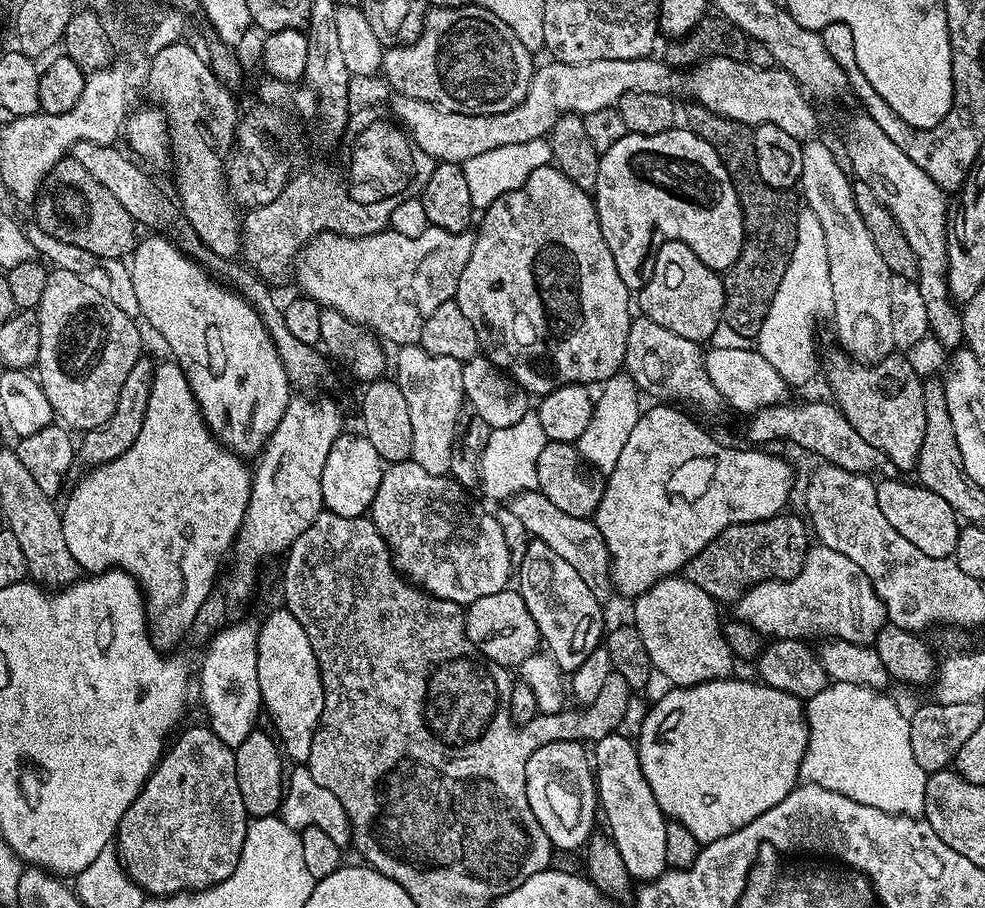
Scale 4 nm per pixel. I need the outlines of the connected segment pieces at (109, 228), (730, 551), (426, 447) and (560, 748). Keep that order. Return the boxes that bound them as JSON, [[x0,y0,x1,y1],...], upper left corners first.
[[34,158,138,260],[684,515,810,602],[394,344,466,476],[526,740,598,849]]

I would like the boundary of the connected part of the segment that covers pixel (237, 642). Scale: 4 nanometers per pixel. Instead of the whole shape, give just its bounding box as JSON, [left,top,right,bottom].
[200,618,262,750]

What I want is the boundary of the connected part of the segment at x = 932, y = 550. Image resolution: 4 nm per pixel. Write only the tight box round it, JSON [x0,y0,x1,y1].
[876,478,962,560]

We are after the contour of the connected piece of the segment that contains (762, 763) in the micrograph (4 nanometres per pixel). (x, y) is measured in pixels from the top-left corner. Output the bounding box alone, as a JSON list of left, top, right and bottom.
[636,679,808,846]

